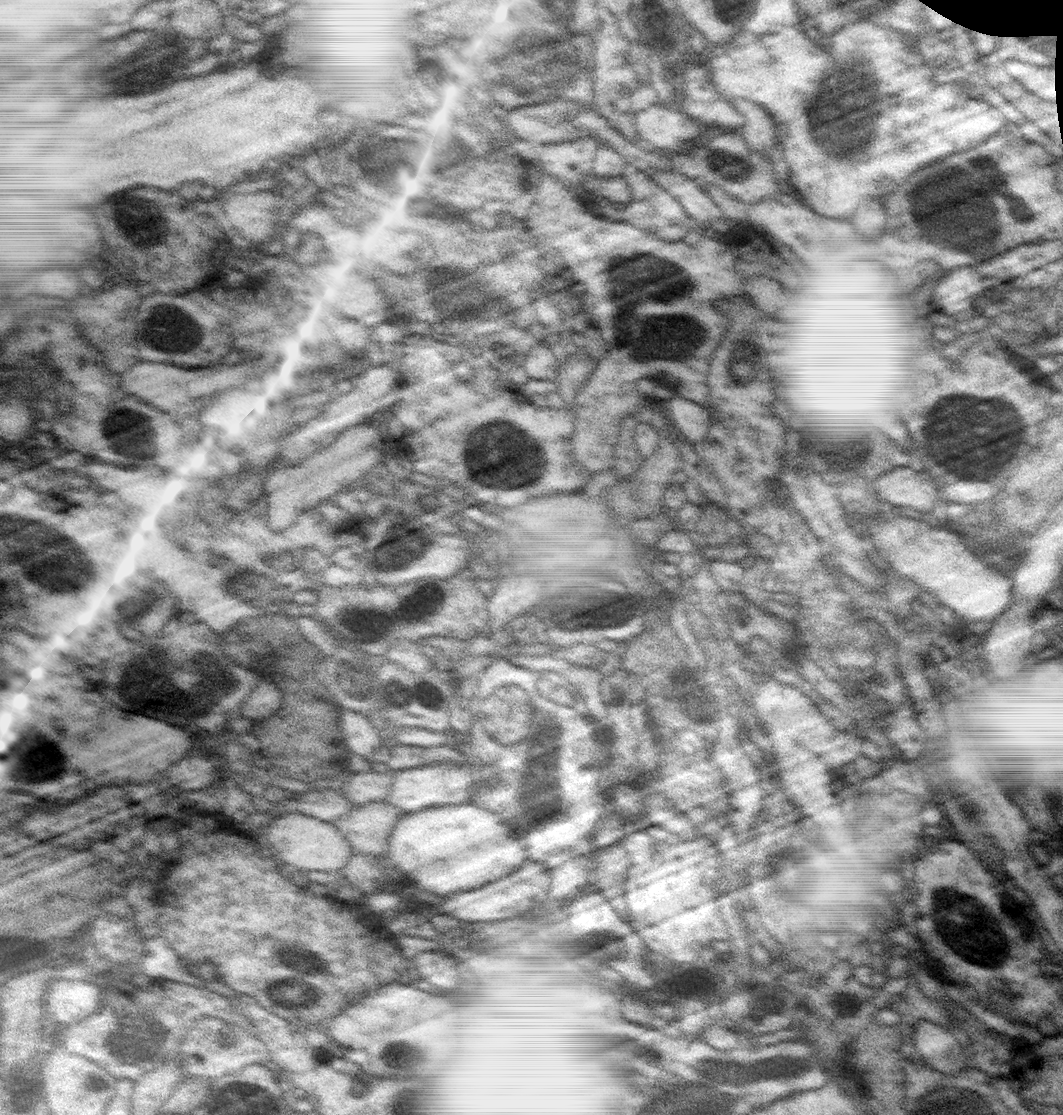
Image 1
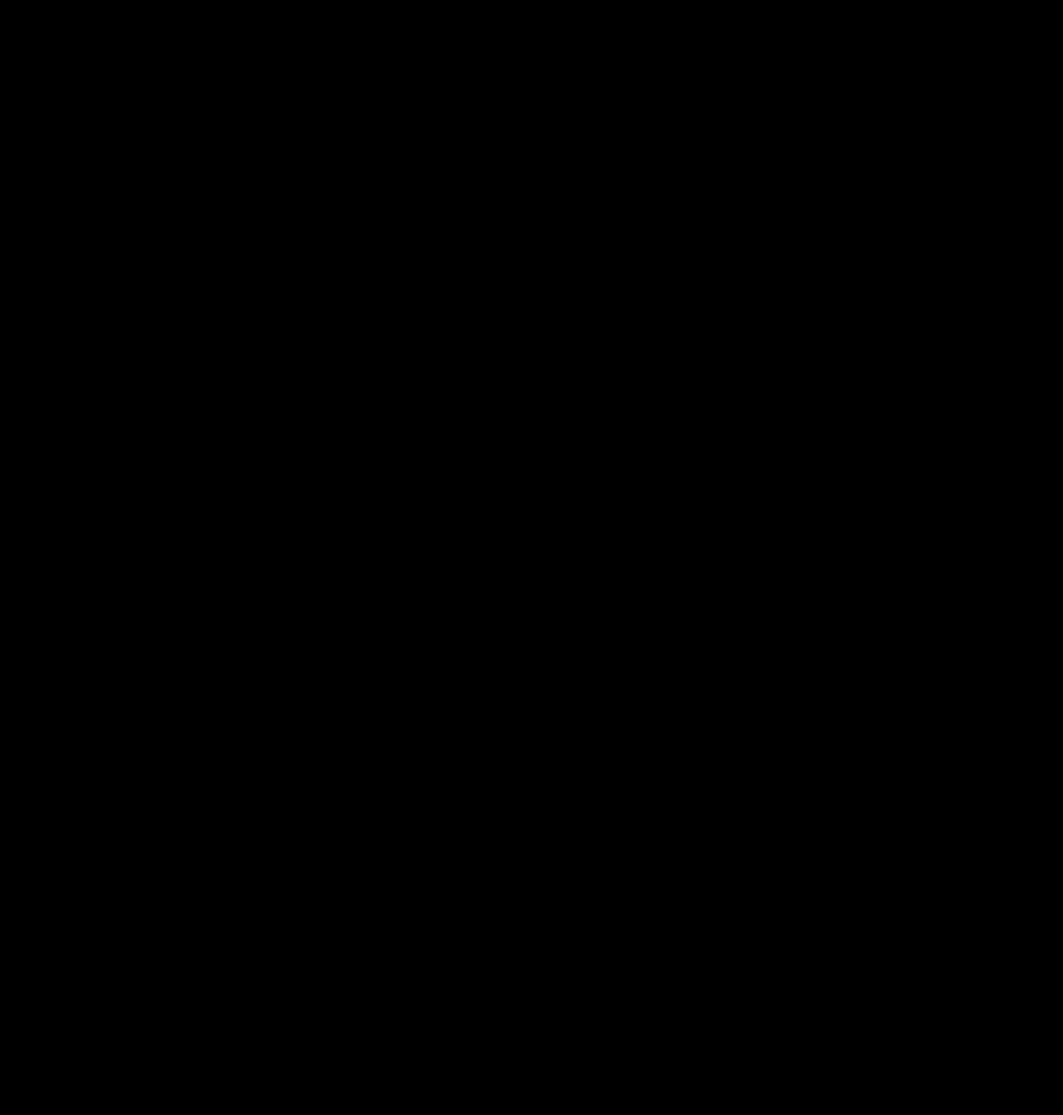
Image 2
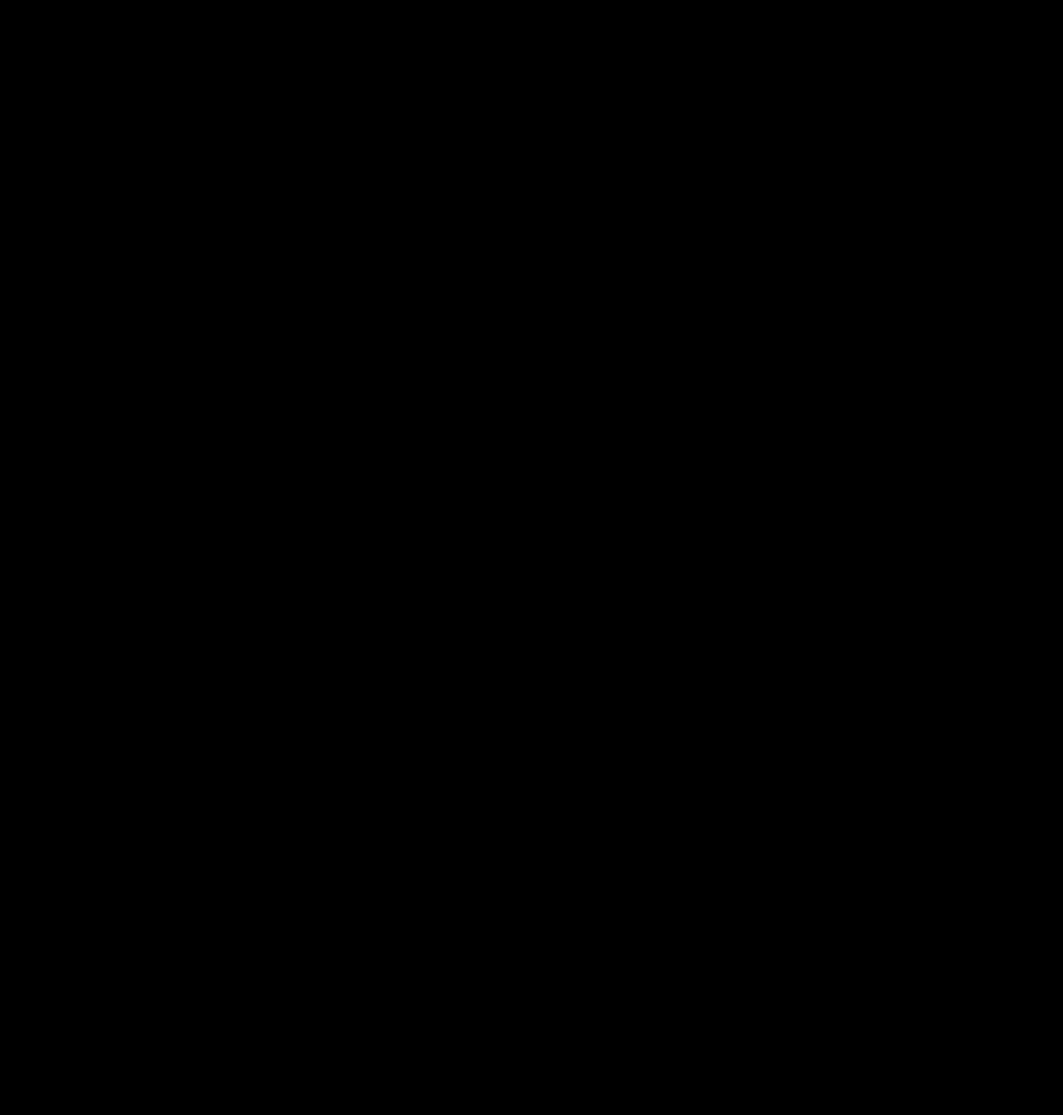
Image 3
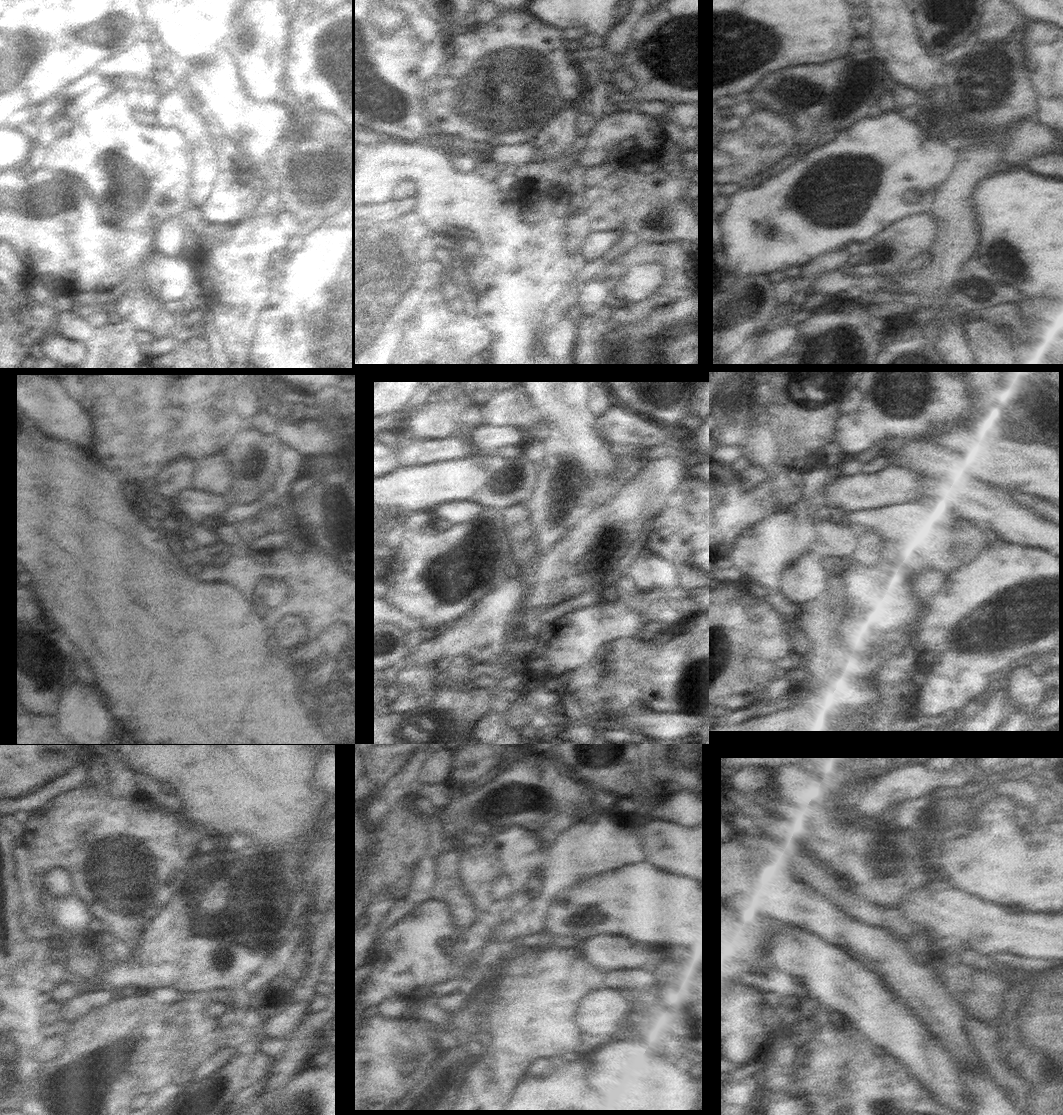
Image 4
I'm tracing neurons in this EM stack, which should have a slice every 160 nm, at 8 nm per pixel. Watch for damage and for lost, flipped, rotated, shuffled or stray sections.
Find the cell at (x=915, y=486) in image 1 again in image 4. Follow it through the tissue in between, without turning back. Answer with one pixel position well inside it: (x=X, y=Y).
(x=212, y=477)

